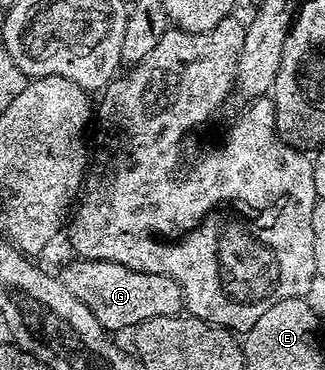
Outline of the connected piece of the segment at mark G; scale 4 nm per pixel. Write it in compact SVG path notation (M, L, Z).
M74 259L71 265L63 267L60 280L68 291L72 291L72 295L76 295L76 299L80 299L80 303L84 303L84 307L88 307L88 311L92 311L94 318L107 331L133 330L153 317L179 316L184 309L182 288L171 277L141 273L114 261Z

